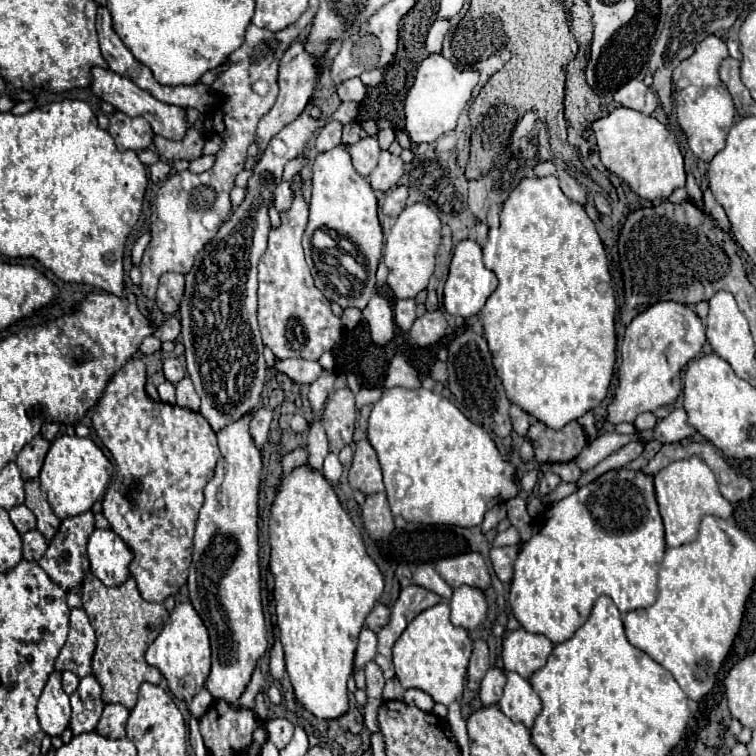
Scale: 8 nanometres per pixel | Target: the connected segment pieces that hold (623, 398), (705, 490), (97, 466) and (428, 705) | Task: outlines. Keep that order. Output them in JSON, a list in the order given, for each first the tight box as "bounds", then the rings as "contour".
[{"bounds":[607,302,705,424],"contour":[[[657,302],[639,316],[635,316],[633,322],[625,328],[625,338],[621,344],[621,364],[617,372],[617,388],[615,388],[615,396],[607,406],[607,420],[611,424],[635,422],[635,418],[641,412],[653,412],[659,406],[671,404],[681,392],[683,366],[701,352],[703,344],[705,344],[705,324],[689,306],[677,302]]]},{"bounds":[655,456,749,548],"contour":[[[697,456],[679,460],[679,462],[671,462],[663,470],[659,470],[655,474],[655,498],[657,498],[659,512],[661,512],[661,518],[665,524],[667,548],[679,548],[687,542],[693,542],[697,538],[699,522],[707,514],[728,518],[721,519],[723,520],[723,536],[749,536],[747,532],[736,525],[733,516],[731,516],[733,506],[721,496],[713,470]]]},{"bounds":[41,436,111,520],"contour":[[[59,436],[45,458],[41,468],[41,488],[47,494],[47,502],[57,518],[65,520],[87,512],[99,498],[103,498],[111,480],[111,462],[89,438],[79,436]]]},{"bounds":[403,690,435,712],"contour":[[[407,690],[403,696],[403,702],[415,708],[421,708],[423,712],[433,712],[433,706],[435,706],[433,698],[421,690]]]}]

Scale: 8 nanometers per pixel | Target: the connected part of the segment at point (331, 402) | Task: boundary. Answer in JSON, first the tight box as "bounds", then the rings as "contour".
{"bounds":[321,388,357,454],"contour":[[[349,388],[335,390],[329,396],[321,418],[333,454],[339,454],[343,446],[353,442],[355,420],[357,420],[357,408],[355,408],[353,392]]]}

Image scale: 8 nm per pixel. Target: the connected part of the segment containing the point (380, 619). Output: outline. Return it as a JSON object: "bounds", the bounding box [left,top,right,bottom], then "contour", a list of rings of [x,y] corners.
{"bounds":[365,602,389,632],"contour":[[[377,602],[375,604],[375,608],[371,610],[371,614],[367,616],[367,620],[365,620],[365,628],[373,628],[373,632],[379,632],[385,624],[387,624],[387,620],[389,620],[389,608],[387,606],[383,606],[381,602]]]}

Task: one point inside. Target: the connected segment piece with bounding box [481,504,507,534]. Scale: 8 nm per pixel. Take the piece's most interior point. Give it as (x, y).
(493, 517)

